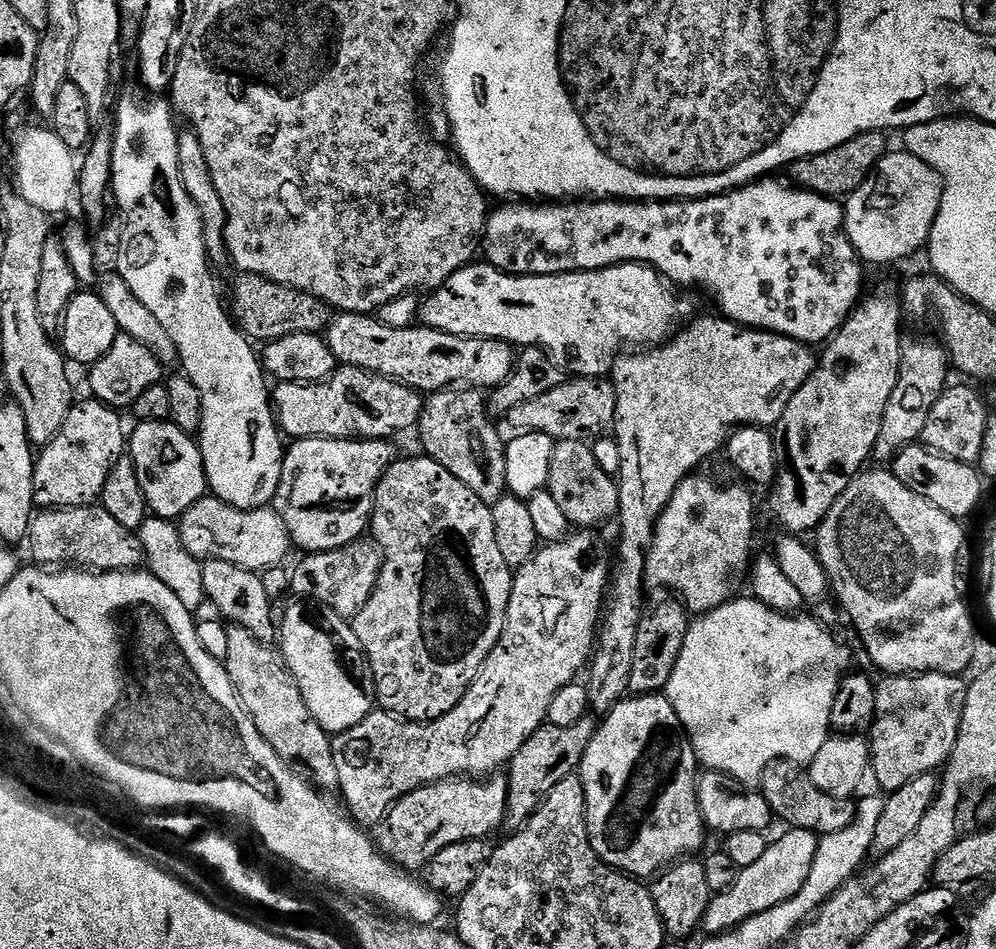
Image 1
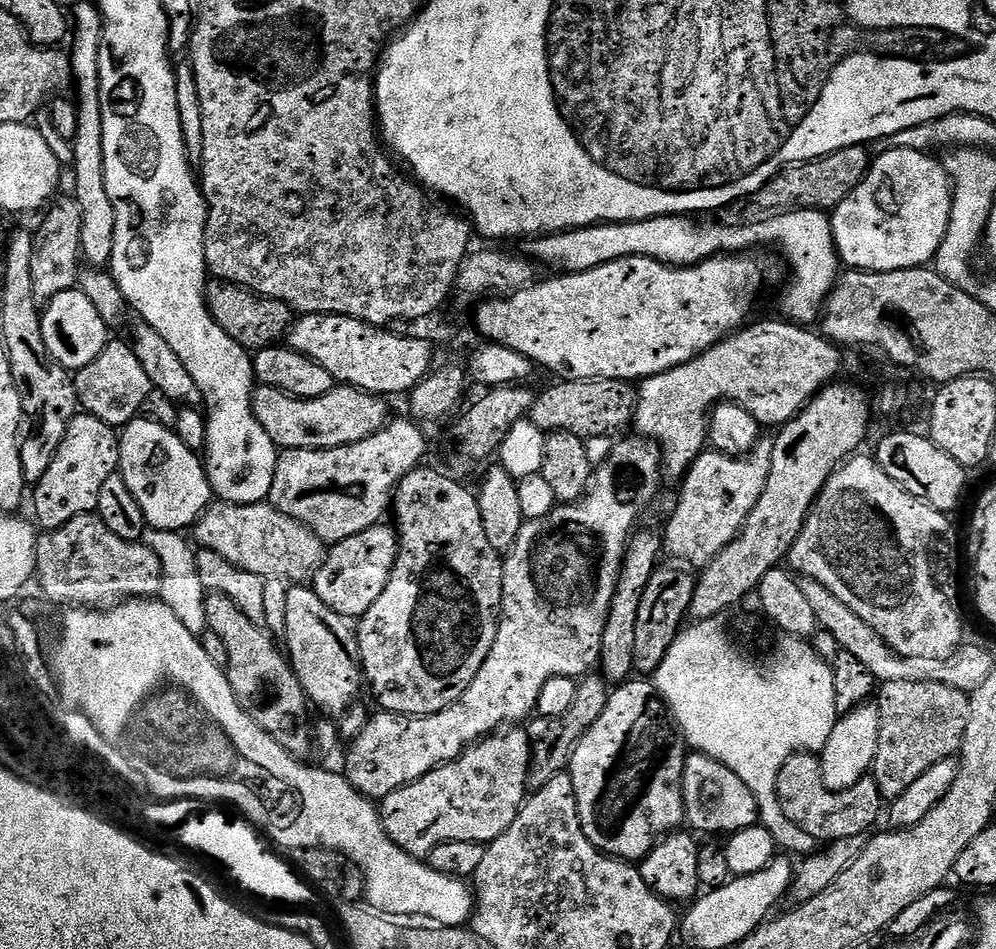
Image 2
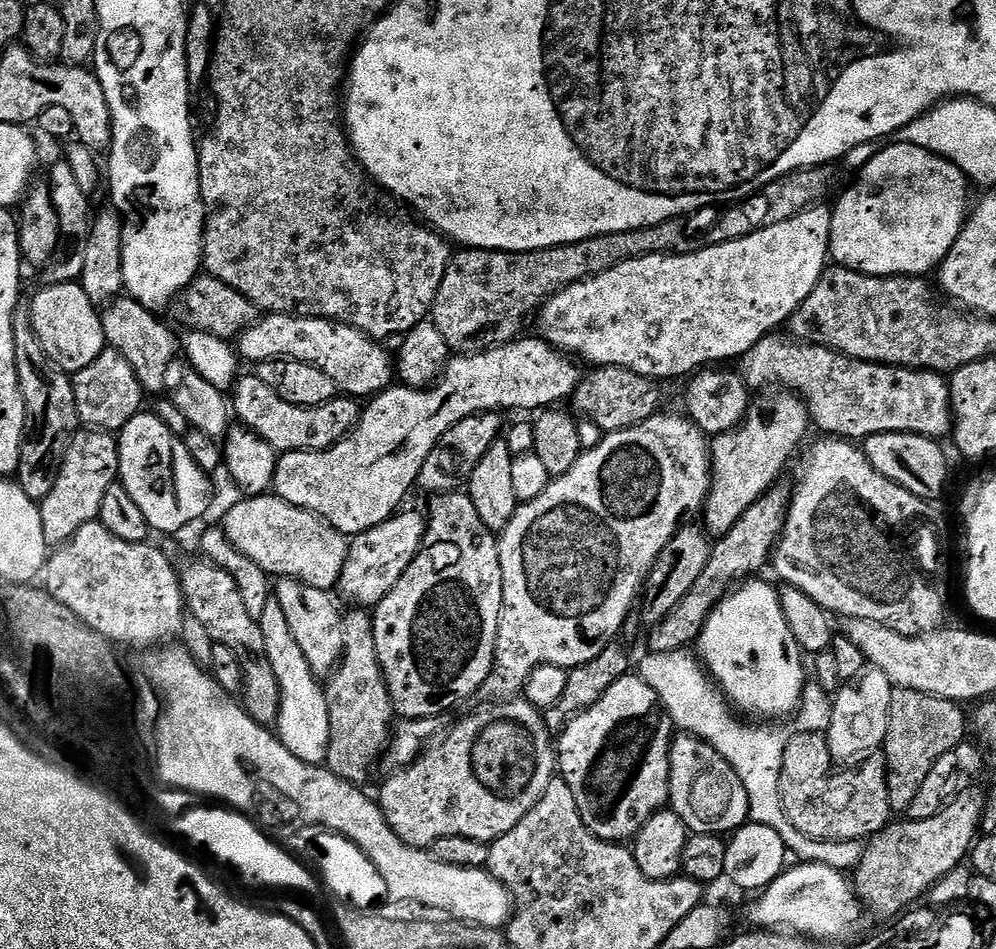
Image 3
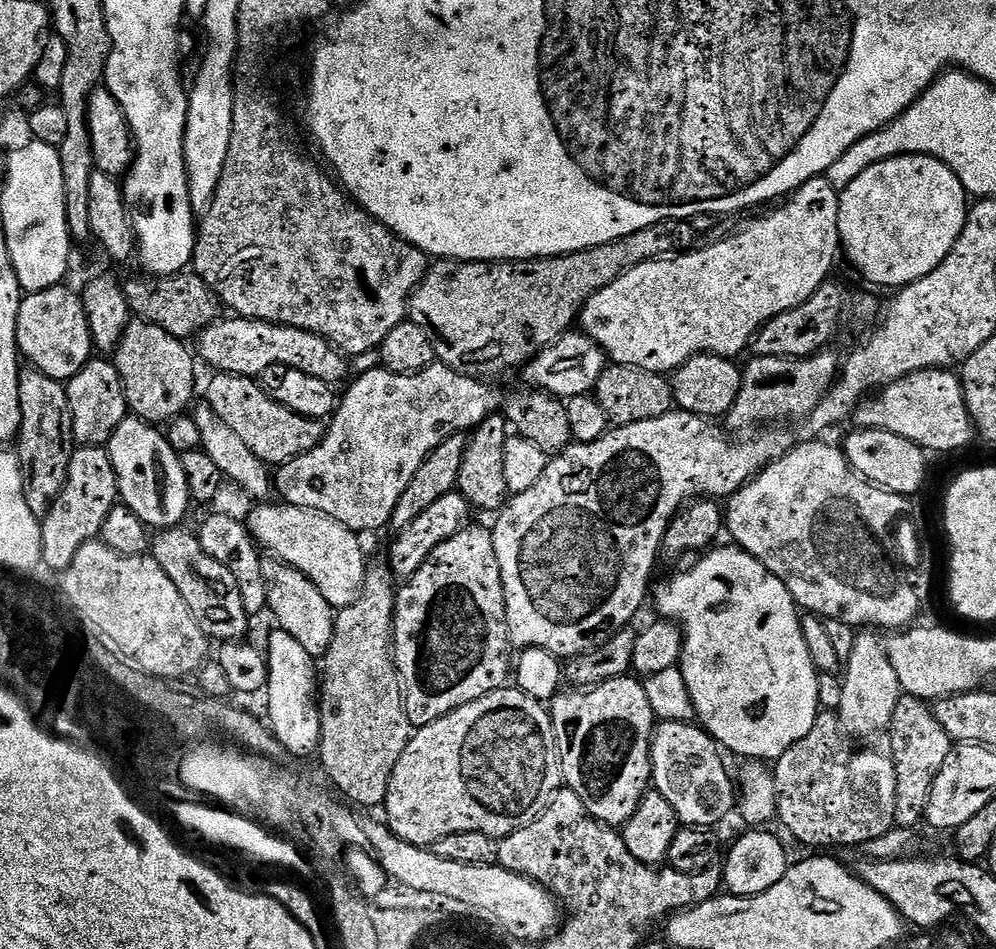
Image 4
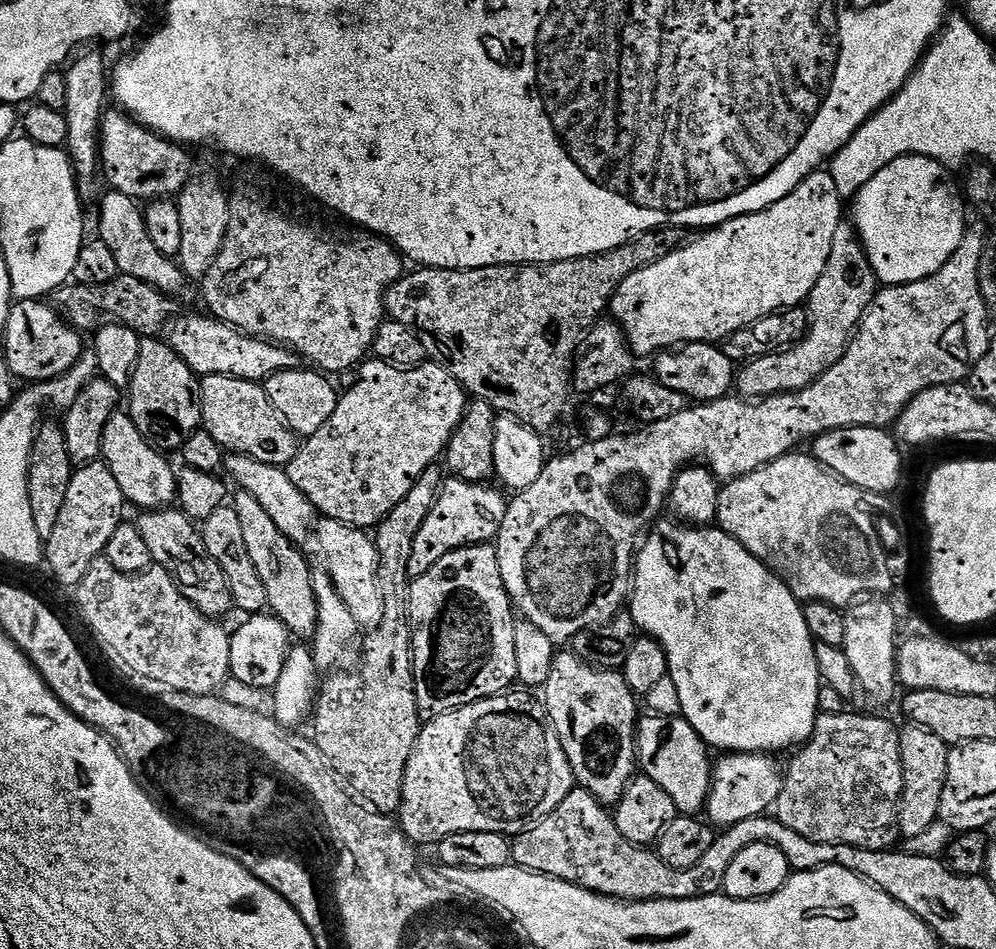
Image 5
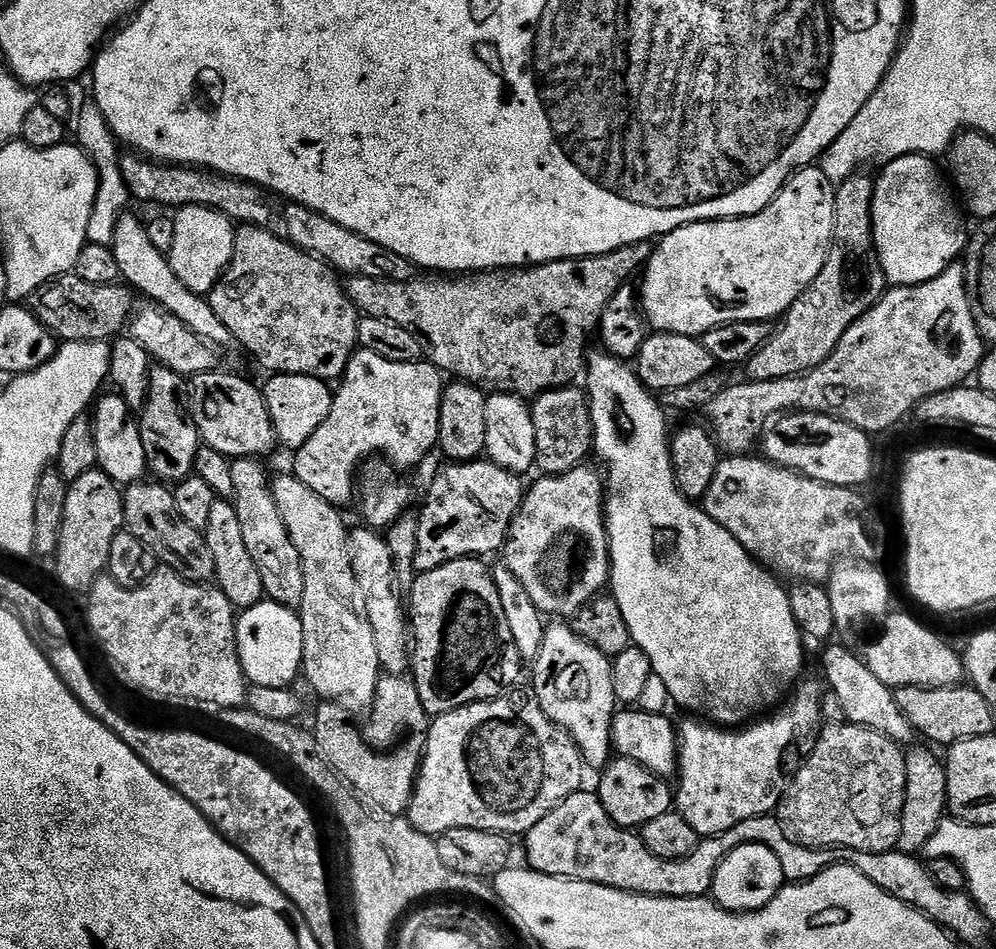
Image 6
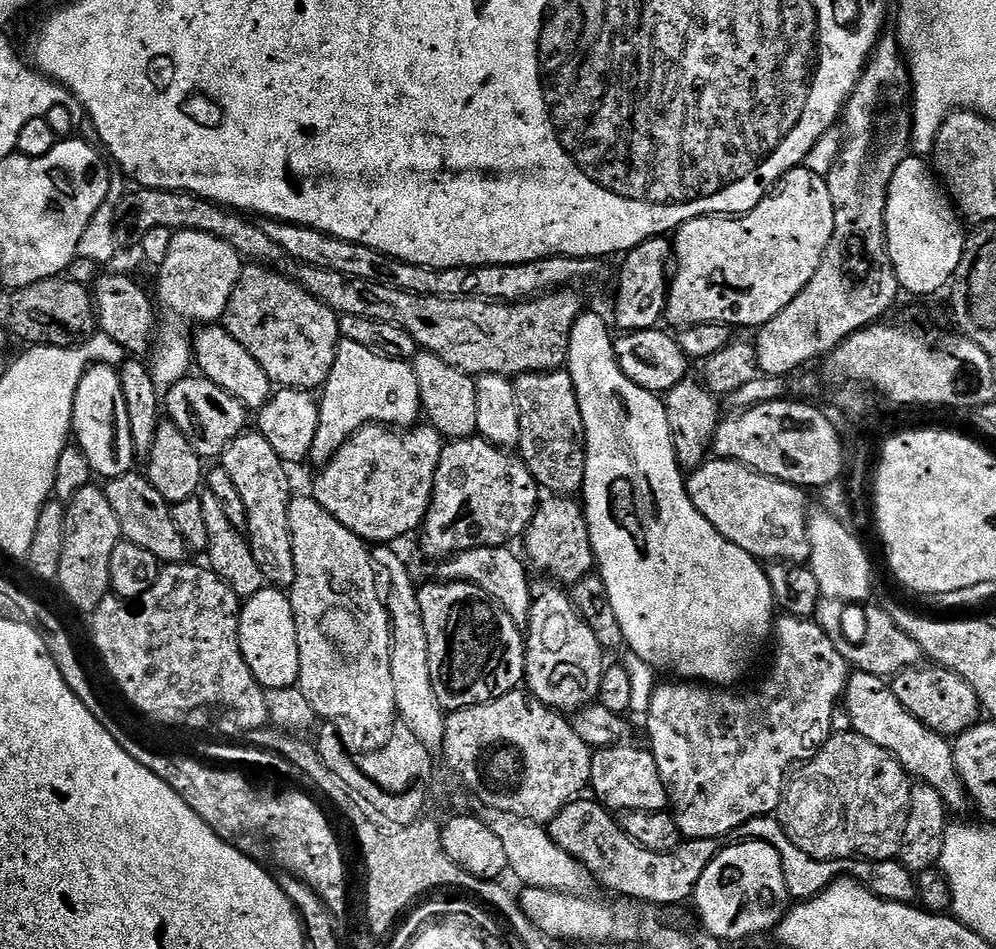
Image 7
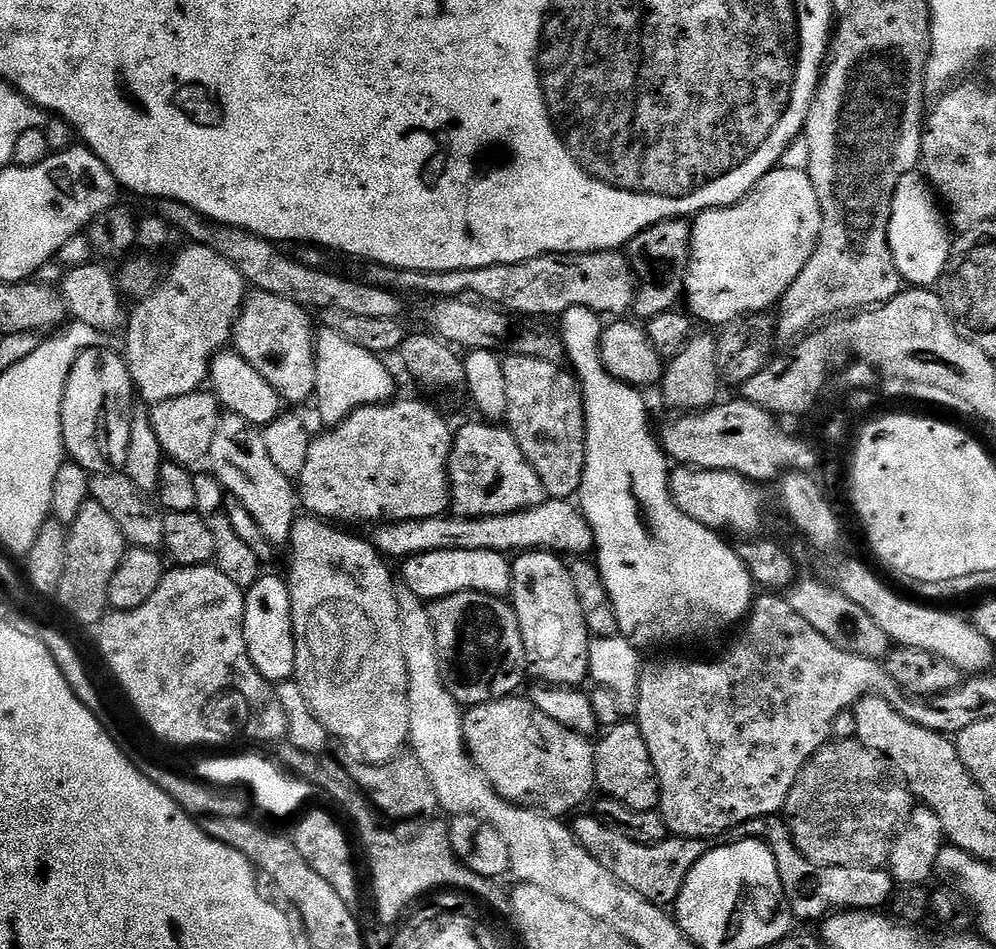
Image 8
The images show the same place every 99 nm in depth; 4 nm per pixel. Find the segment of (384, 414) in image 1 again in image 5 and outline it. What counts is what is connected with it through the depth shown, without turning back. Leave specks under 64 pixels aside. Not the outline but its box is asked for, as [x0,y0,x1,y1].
[200,376,298,466]

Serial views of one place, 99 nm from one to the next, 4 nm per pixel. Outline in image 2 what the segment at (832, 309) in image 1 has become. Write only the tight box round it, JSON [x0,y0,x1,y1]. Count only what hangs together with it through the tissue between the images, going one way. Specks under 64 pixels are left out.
[523,210,842,326]

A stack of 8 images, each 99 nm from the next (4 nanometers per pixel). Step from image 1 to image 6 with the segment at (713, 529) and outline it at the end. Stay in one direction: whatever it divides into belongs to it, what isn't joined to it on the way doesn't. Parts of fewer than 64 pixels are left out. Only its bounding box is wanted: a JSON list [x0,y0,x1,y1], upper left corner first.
[746,174,886,381]

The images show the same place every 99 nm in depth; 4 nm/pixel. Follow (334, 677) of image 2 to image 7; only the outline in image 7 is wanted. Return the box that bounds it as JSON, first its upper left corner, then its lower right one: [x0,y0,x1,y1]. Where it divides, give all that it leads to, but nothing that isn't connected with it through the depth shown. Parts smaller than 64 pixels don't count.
[222,430,296,590]

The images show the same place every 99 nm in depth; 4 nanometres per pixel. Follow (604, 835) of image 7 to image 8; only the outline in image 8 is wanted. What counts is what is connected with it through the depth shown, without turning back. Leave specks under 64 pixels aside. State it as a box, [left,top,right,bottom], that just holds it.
[570,814,710,906]

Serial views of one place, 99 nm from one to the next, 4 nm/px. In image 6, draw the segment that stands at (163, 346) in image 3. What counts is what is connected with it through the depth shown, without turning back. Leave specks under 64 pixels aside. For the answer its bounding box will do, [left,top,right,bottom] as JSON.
[138,367,202,486]

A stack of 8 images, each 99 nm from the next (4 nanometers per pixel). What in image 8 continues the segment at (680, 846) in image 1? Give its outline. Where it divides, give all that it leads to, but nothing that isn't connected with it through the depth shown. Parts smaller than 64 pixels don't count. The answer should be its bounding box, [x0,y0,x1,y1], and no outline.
[510,550,590,689]

